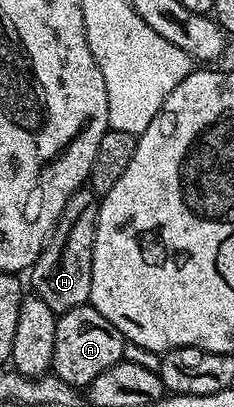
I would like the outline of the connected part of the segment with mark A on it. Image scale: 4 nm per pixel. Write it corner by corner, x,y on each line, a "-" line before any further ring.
90,303
77,306
73,310
62,313
57,319
57,338
53,341
53,362
51,363
51,372
61,378
61,382
69,382
77,390
86,389
88,384
97,378
109,366
119,363
124,359
125,341
109,322
96,308
91,307

